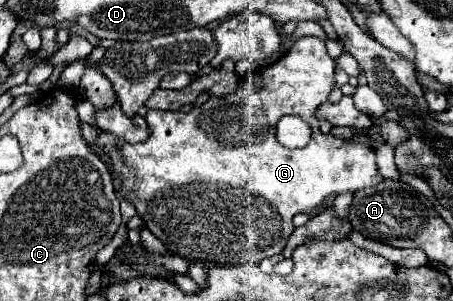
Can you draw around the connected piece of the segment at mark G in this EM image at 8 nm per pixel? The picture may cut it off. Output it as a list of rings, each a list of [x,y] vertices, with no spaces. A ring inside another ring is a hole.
[[[301,37],[293,43],[293,47],[275,63],[271,63],[269,67],[263,67],[263,69],[257,69],[255,73],[251,71],[249,75],[243,77],[243,83],[229,95],[225,97],[211,97],[207,103],[203,105],[195,105],[189,113],[183,113],[183,111],[147,111],[145,115],[145,121],[149,125],[149,137],[147,141],[143,143],[119,143],[119,137],[113,135],[113,133],[107,133],[107,131],[99,131],[97,137],[95,137],[95,147],[103,153],[103,147],[109,147],[109,145],[115,145],[121,153],[121,159],[123,163],[133,171],[135,175],[135,185],[133,185],[133,193],[135,193],[135,199],[133,199],[133,205],[137,209],[137,215],[143,219],[143,225],[175,255],[183,255],[183,259],[189,259],[189,261],[205,261],[205,263],[211,263],[211,265],[217,265],[217,267],[223,267],[223,265],[255,265],[259,261],[263,261],[265,257],[273,257],[273,255],[279,255],[283,251],[283,243],[289,239],[291,231],[293,231],[293,215],[295,213],[309,213],[313,209],[317,209],[325,199],[329,197],[335,197],[335,195],[341,195],[341,193],[355,193],[359,189],[365,189],[365,187],[375,187],[377,183],[383,181],[381,173],[379,173],[379,167],[377,167],[377,161],[375,161],[375,151],[365,145],[365,143],[357,143],[357,141],[341,141],[341,139],[335,139],[333,135],[325,135],[319,131],[319,121],[315,119],[315,109],[327,101],[331,89],[333,89],[333,83],[335,83],[335,61],[327,55],[325,51],[325,43],[317,37]],[[283,115],[299,115],[309,127],[311,127],[311,141],[303,147],[303,149],[287,149],[283,147],[277,137],[275,137],[275,129],[277,129],[277,123]]]

